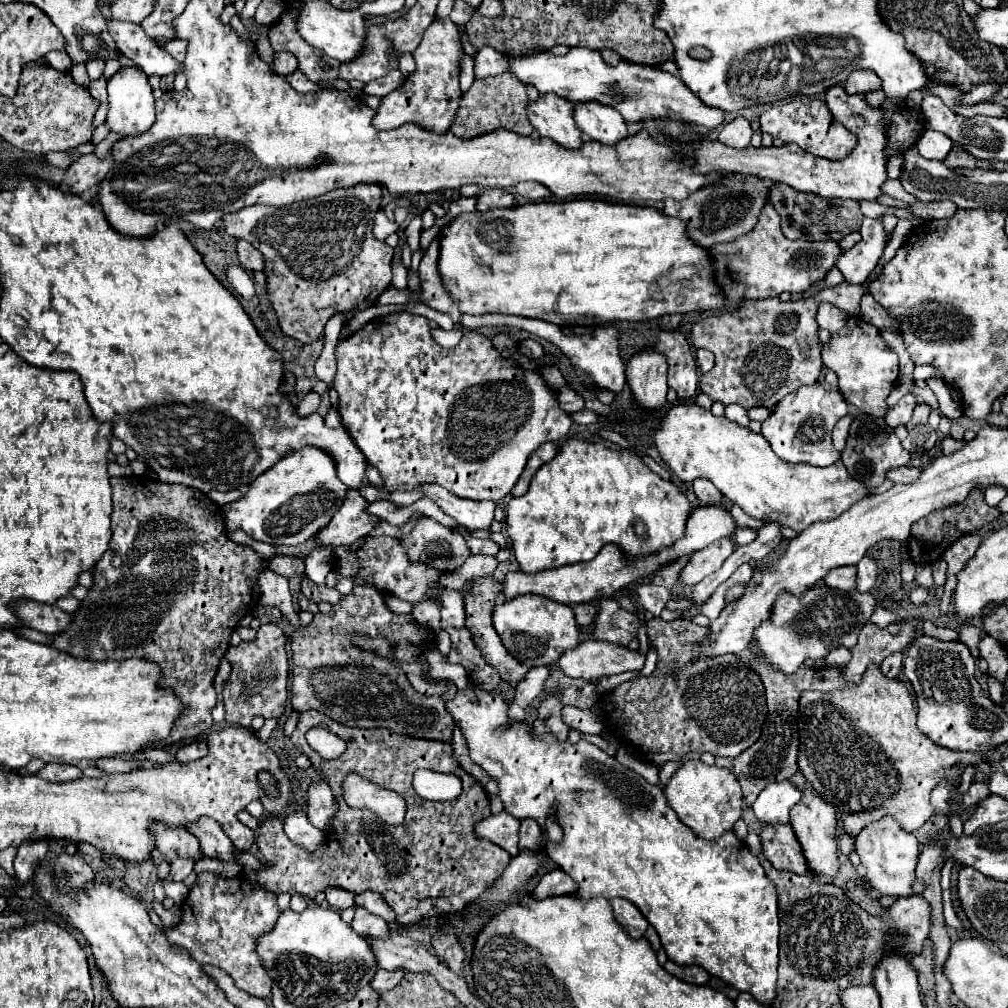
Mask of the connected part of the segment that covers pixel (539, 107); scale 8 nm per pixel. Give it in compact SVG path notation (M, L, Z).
M539 96L537 102L529 104L529 120L543 138L549 138L563 148L577 150L583 144L583 132L573 120L573 104L561 96Z

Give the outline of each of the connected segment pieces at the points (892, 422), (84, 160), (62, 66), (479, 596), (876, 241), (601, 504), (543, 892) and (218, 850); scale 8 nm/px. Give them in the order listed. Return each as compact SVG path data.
M905 394L905 396L897 402L897 406L893 406L893 408L887 412L885 424L887 424L889 428L897 428L897 426L901 426L901 424L907 424L909 418L911 418L911 414L913 414L915 404L917 404L915 396L913 396L913 394Z
M109 150L109 156L107 158L97 158L95 154L87 154L87 156L79 156L71 168L65 172L65 180L63 180L63 190L69 190L69 192L75 192L75 194L81 194L85 192L87 188L99 184L109 168L113 166L113 156L111 156L111 150Z
M49 52L45 56L45 60L47 60L49 66L53 66L53 68L57 68L61 72L67 72L69 70L69 56L65 52Z
M489 574L489 576L485 576L485 578L475 578L473 584L471 584L471 588L465 592L465 616L467 616L465 626L471 630L473 642L477 644L481 656L485 656L485 660L499 670L501 678L503 678L507 684L519 684L519 682L525 678L525 674L527 674L529 668L525 668L521 662L517 662L517 660L505 650L505 646L501 644L499 634L495 632L493 622L491 622L491 612L493 612L493 606L495 606L495 602L497 602L499 594L501 594L501 582L499 582L493 574Z
M865 218L861 226L861 236L863 240L841 254L835 264L843 272L845 280L851 284L863 284L867 280L887 246L887 234L881 220Z
M601 436L567 438L557 456L543 464L533 476L527 494L511 498L507 504L507 534L513 540L513 552L523 572L535 574L547 568L593 560L599 550L615 542L629 556L655 554L663 546L671 546L685 532L685 522L691 514L691 504L685 494L669 480L655 474L641 458L621 446L603 440Z
M557 868L541 878L541 882L535 888L535 896L543 898L551 894L573 894L575 890L577 890L577 882L573 882L569 874Z
M203 818L199 822L193 822L189 826L189 832L193 832L195 838L201 842L201 850L205 856L221 858L225 862L237 862L231 840L221 832L221 826L215 820Z

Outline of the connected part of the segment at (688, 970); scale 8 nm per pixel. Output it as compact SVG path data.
M669 960L665 964L665 970L669 974L677 976L679 980L685 980L685 982L691 982L691 984L707 984L707 980L709 980L709 974L701 966L679 966L679 964Z

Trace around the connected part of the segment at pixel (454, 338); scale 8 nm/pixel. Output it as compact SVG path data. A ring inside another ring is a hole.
M439 327L432 329L431 334L438 344L447 349L455 348L463 336L460 329L446 331Z

